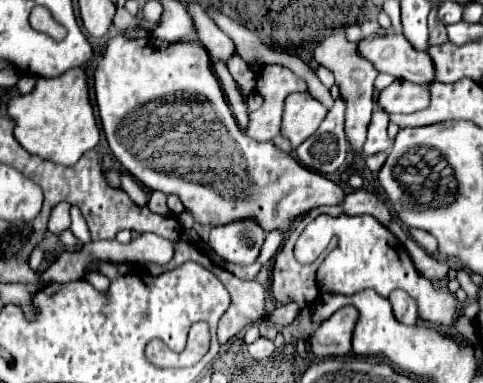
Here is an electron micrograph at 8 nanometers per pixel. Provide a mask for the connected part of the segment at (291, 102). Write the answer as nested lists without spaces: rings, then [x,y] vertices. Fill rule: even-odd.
[[[292,93],[284,101],[280,135],[292,143],[292,149],[296,149],[318,129],[326,113],[326,107],[308,93]]]

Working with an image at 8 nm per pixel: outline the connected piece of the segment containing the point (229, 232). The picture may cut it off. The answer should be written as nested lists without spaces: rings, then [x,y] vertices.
[[[238,221],[210,231],[208,245],[224,261],[232,263],[254,263],[266,233],[254,221]]]

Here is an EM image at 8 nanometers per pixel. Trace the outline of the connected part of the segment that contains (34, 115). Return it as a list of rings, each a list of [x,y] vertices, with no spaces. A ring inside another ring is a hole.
[[[70,69],[60,77],[40,77],[28,95],[16,95],[8,101],[8,115],[14,121],[16,141],[32,155],[60,165],[74,165],[86,151],[100,141],[94,109],[88,97],[86,73]]]

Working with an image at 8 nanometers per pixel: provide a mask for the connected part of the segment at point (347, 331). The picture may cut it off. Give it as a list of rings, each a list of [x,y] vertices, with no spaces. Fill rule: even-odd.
[[[354,307],[338,309],[310,337],[310,353],[320,359],[330,357],[330,355],[350,353],[354,323],[356,323],[356,309]]]

